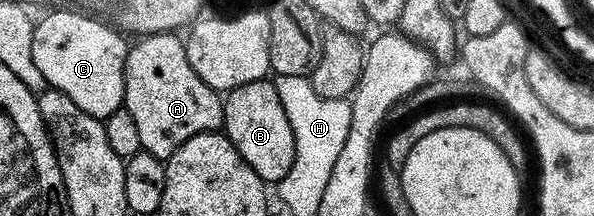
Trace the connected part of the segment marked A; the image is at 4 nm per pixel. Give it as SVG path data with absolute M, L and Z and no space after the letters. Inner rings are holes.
M175 33L144 35L128 46L123 102L127 111L133 113L143 150L164 161L189 137L200 135L203 131L219 131L223 125L223 99L220 92L214 91L201 81L201 77L197 77L193 65L189 65L184 40Z

